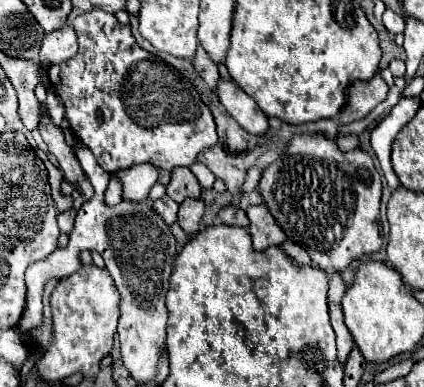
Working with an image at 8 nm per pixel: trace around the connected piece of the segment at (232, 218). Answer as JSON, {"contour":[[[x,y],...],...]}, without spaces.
{"contour":[[[227,205],[219,211],[219,221],[225,225],[237,225],[237,227],[249,227],[249,219],[245,211],[237,205]]]}

